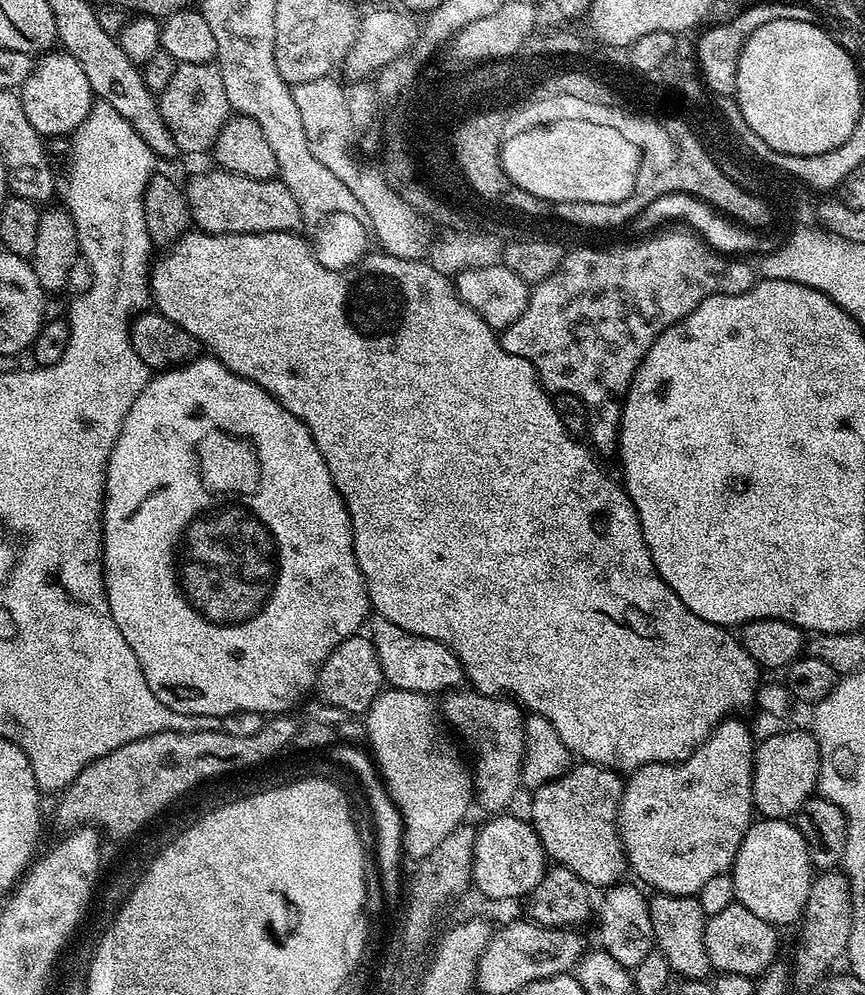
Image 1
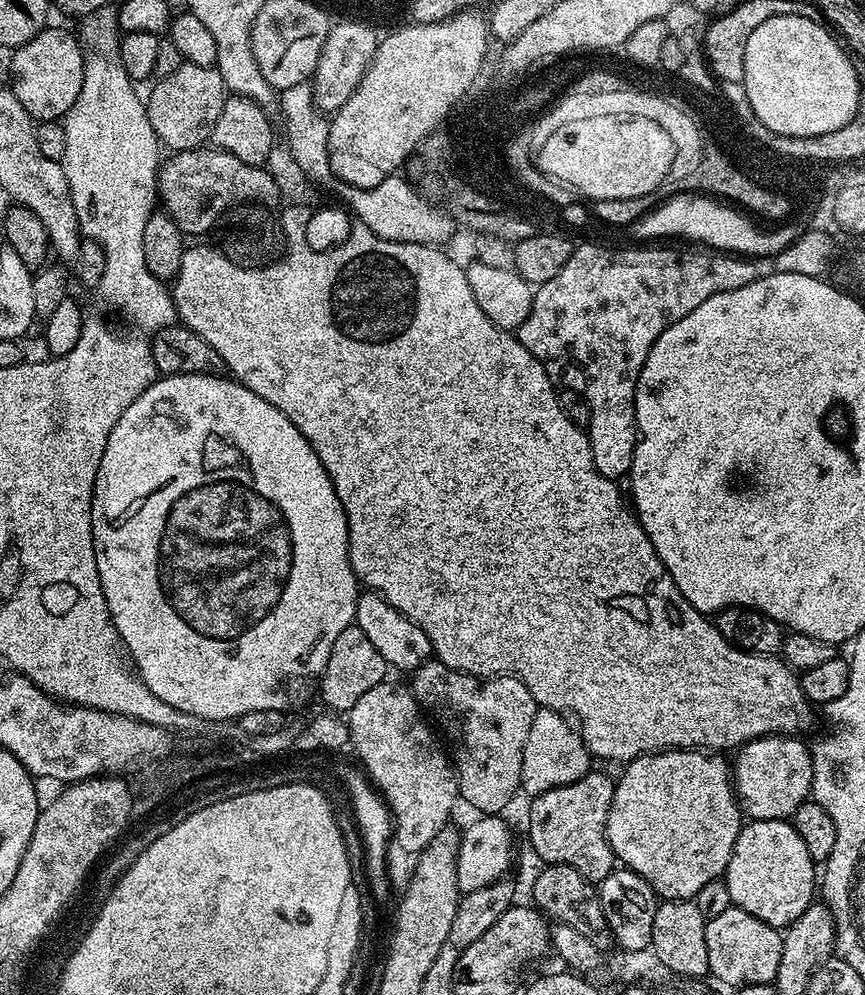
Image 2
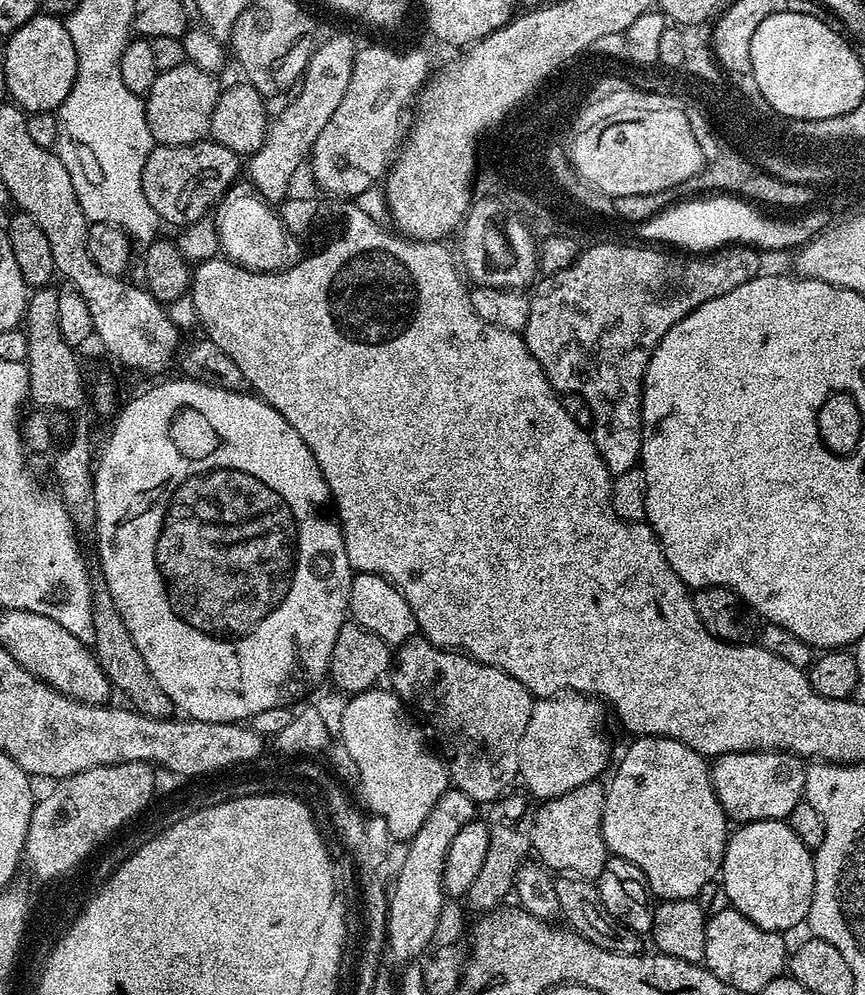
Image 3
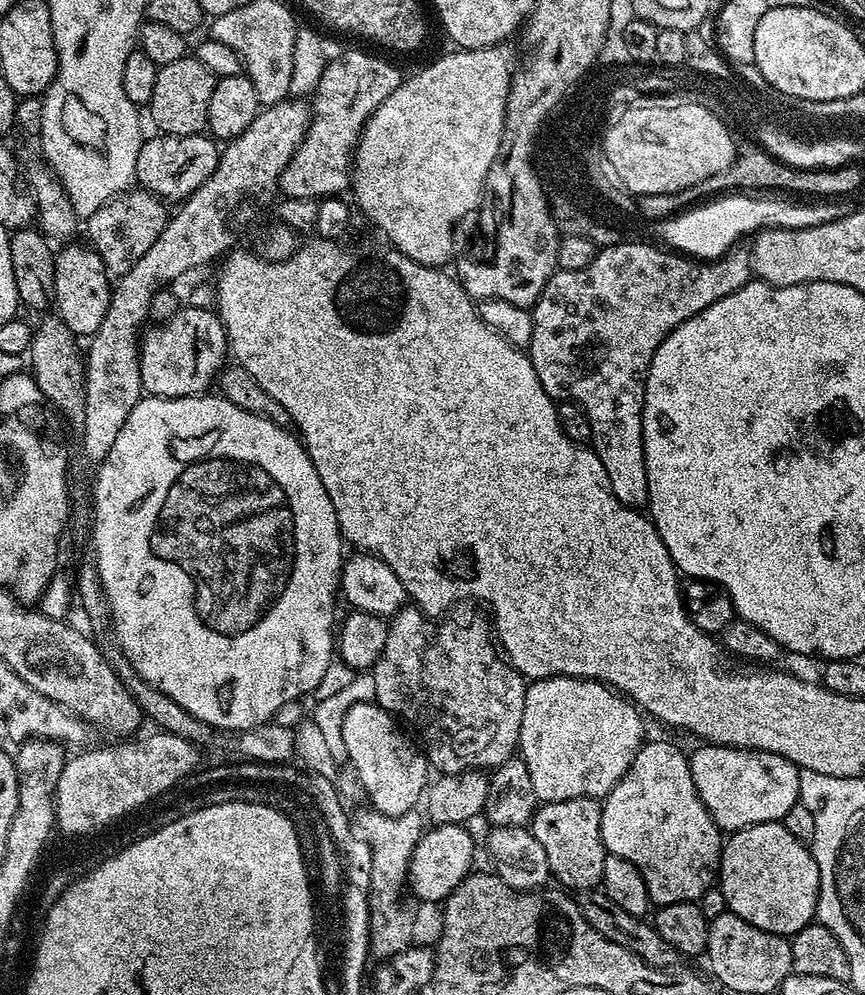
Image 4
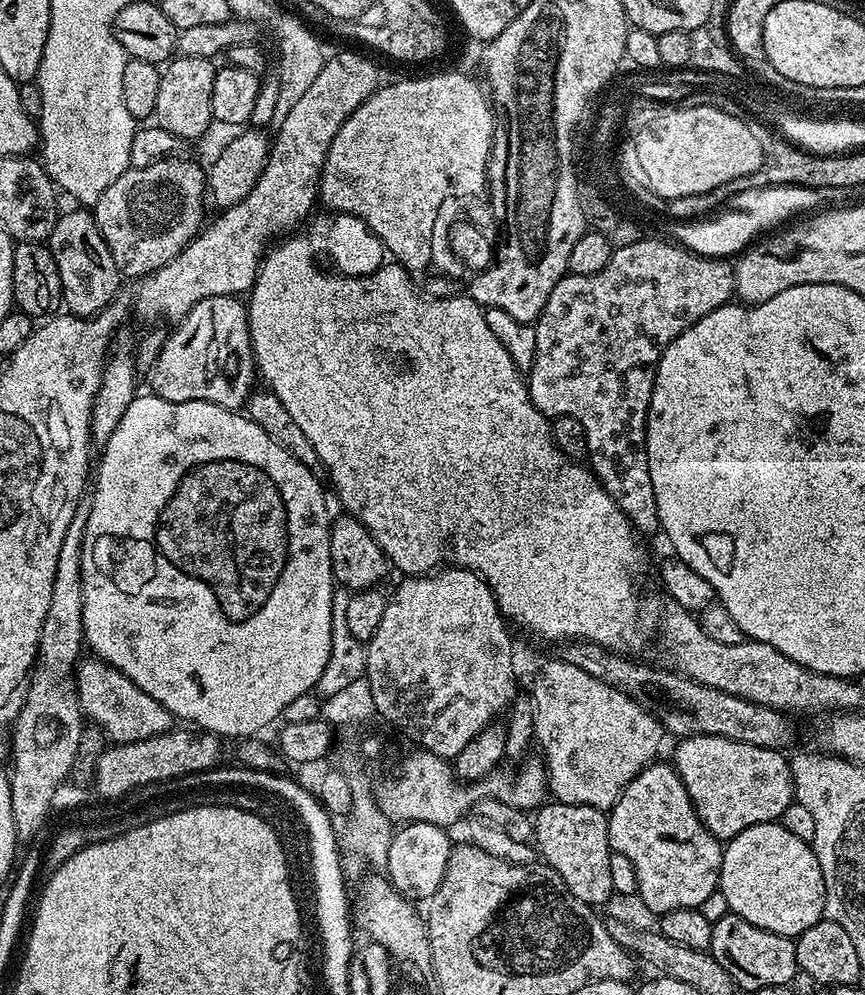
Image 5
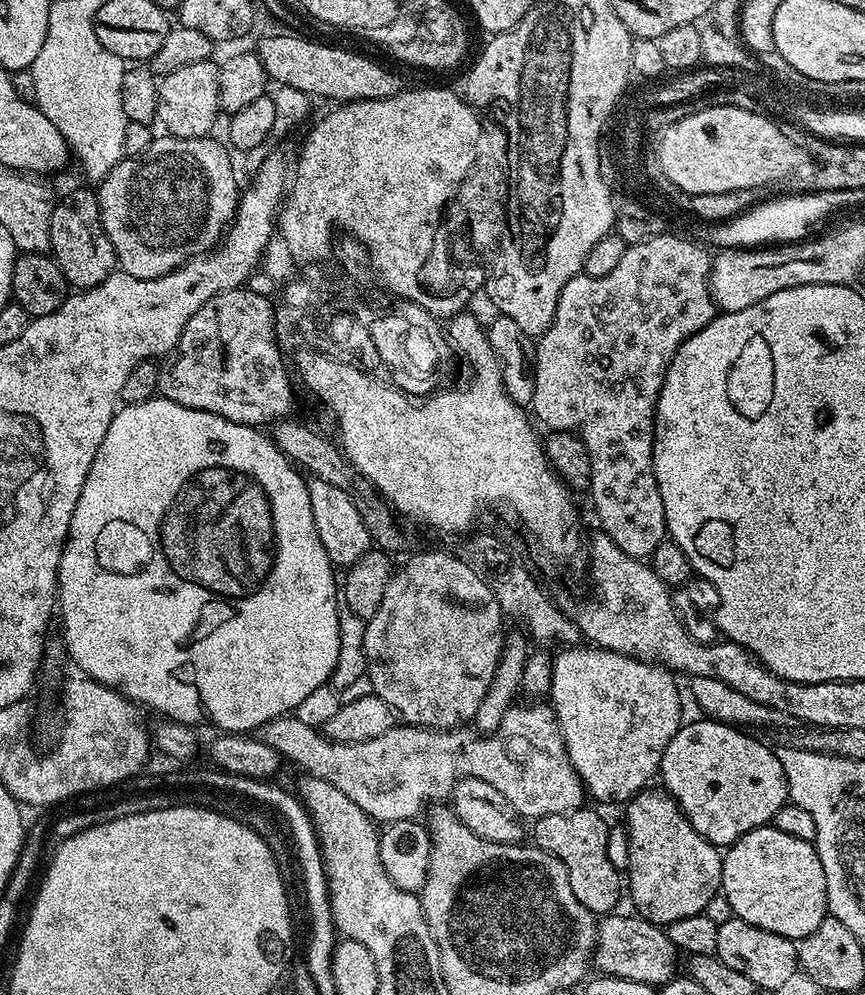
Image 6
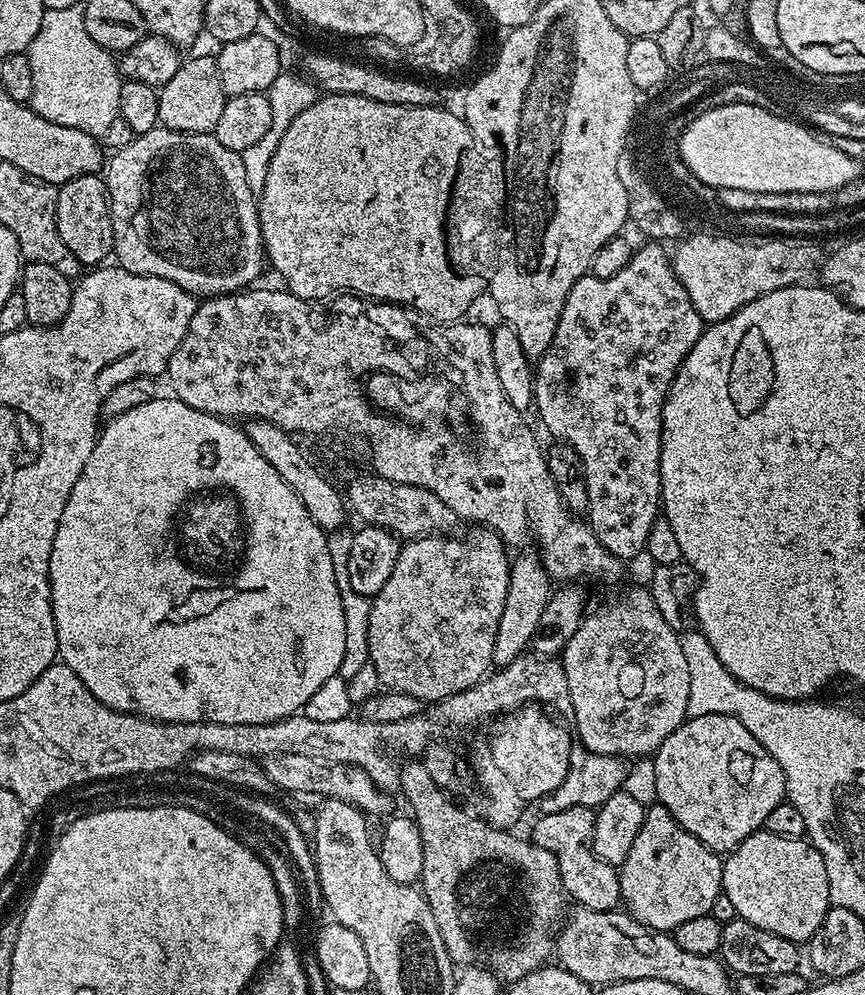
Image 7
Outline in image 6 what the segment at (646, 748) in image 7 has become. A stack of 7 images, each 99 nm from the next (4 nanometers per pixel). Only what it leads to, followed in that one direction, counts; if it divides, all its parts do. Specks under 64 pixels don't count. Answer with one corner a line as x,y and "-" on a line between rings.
568,646
563,649
564,652
558,655
552,661
552,687
550,691
550,700
554,705
556,714
556,723
560,726
560,733
564,736
564,750
568,753
568,758
574,770
580,776
584,783
587,795
596,800
621,800
627,802
636,795
637,792
645,791
648,784
660,771
662,754
666,754
666,746
670,746
670,738
680,729
682,717
680,717
680,688
676,685
678,680
677,673
671,668
659,663
646,660
637,660
635,656
624,656
621,652
612,652
609,648
598,648
595,646

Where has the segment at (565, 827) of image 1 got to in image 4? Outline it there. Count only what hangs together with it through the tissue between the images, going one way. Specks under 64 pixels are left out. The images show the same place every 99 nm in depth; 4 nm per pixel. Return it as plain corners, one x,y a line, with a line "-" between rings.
590,796
586,798
570,798
562,802
541,803
532,815
530,830
534,834
534,838
538,838
538,842
542,845
542,850
546,850
549,873
554,877
555,883
565,889
596,890
601,887
606,849
602,842
600,806
601,801

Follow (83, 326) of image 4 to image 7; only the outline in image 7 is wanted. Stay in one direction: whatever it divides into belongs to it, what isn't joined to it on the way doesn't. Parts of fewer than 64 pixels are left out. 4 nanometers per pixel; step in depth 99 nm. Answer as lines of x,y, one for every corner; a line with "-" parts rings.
103,175
79,176
56,189
56,229
58,238
78,258
81,266
100,266
113,255
114,226

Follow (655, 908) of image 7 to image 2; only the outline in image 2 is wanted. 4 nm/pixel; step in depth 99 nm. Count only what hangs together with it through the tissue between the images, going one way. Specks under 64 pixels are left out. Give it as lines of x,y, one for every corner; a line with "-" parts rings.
665,750
663,752
648,752
645,756
639,756
633,760
627,761
623,765
624,773
621,774
620,780
615,781
616,789
614,798
610,806
608,815
608,841
612,847
612,855
623,867
632,872
637,872
647,884
654,889
657,897
665,900
690,900
706,886
706,882
718,880
728,871
730,854
734,850
734,842
738,838
742,827
742,808
738,803
734,791
732,777
730,775
730,764
724,761
725,757
720,754
709,754
704,750

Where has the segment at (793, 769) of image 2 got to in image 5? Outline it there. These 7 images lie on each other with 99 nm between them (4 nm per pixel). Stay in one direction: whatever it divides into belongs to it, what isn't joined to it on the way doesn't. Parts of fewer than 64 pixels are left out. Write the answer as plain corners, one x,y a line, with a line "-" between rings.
686,736
677,744
680,745
676,748
674,759
676,772
682,778
682,786
686,786
686,794
690,794
690,802
698,818
717,840
727,842
750,826
779,821
782,810
794,803
792,765
783,751
764,749
762,746
747,745
746,742
718,736

